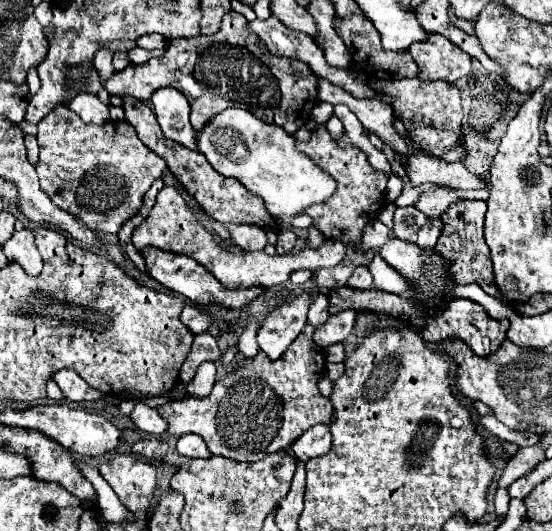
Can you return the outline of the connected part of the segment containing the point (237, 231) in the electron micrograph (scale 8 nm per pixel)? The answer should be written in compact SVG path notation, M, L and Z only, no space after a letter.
M229 224L229 234L243 250L263 250L267 244L263 228L257 228L255 224Z

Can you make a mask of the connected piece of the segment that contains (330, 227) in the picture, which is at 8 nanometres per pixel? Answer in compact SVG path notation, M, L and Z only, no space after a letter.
M319 126L313 134L311 140L305 144L297 144L297 150L303 152L305 156L309 156L321 170L325 170L329 176L333 176L333 180L337 182L337 190L333 192L331 200L323 200L321 204L313 204L309 208L305 208L305 214L313 218L313 226L329 240L341 240L341 244L345 244L347 254L345 260L341 260L341 264L333 266L333 268L319 268L313 274L313 282L317 288L333 292L337 288L347 286L347 280L351 276L351 272L357 266L369 266L373 256L379 252L379 248L375 250L363 250L361 248L361 238L363 238L363 230L369 222L373 222L383 204L385 204L385 186L387 186L387 176L383 172L377 172L369 166L367 156L355 148L349 138L343 134L339 140L331 138L331 134L327 132L325 126Z

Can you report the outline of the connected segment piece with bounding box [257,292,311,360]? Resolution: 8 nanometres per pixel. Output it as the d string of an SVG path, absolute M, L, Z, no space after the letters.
M301 292L293 300L275 306L265 316L257 332L257 342L271 360L277 360L303 330L309 306L311 306L311 294Z

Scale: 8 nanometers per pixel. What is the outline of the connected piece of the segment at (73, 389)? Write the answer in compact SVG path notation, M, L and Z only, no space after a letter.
M61 368L51 376L57 386L61 388L63 396L67 400L73 402L81 402L81 400L99 400L103 398L103 394L99 390L93 390L77 372L73 372L71 368Z

